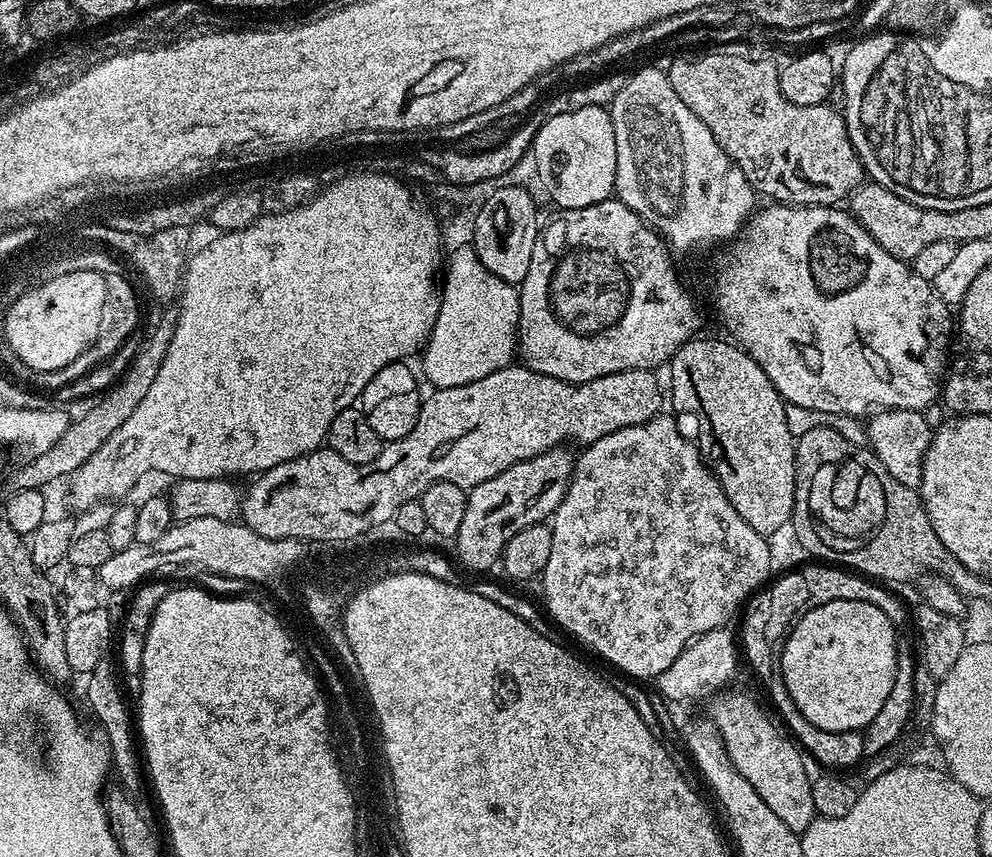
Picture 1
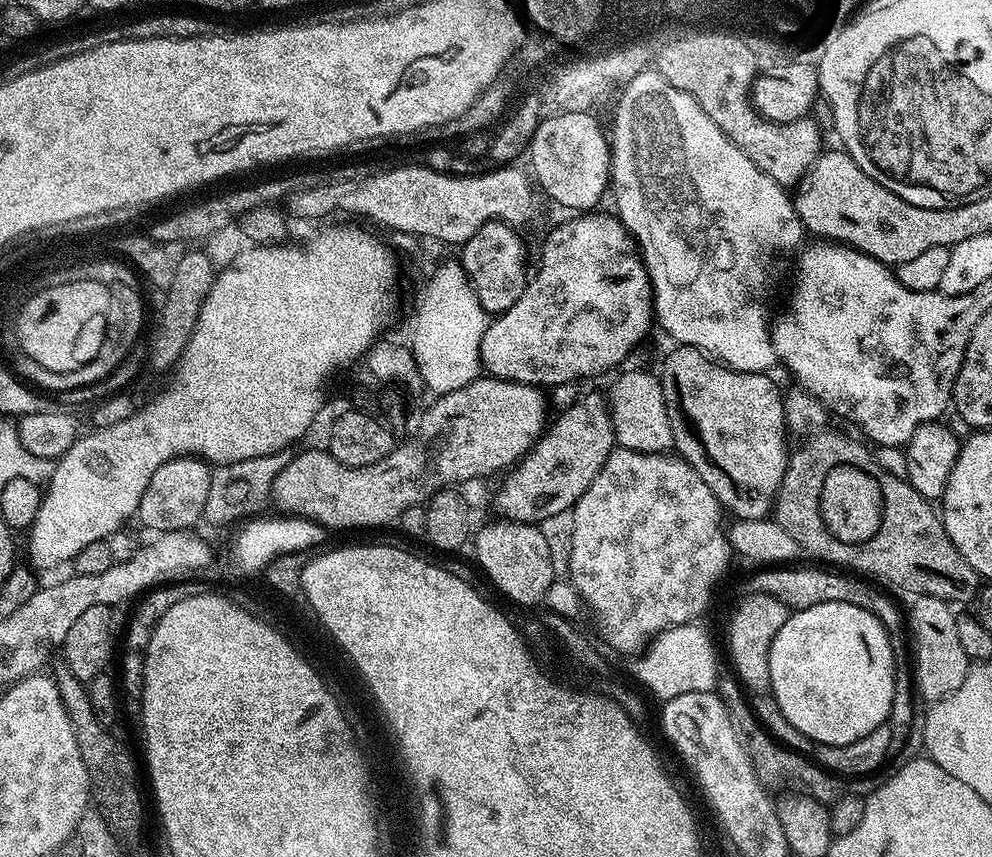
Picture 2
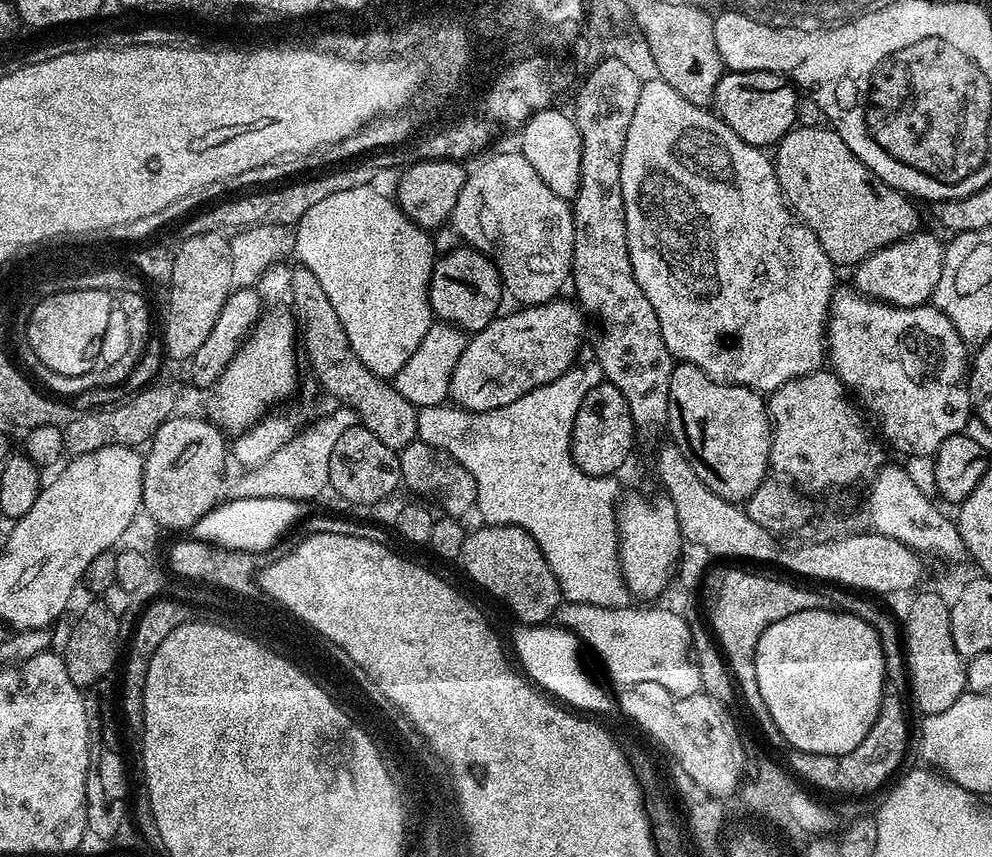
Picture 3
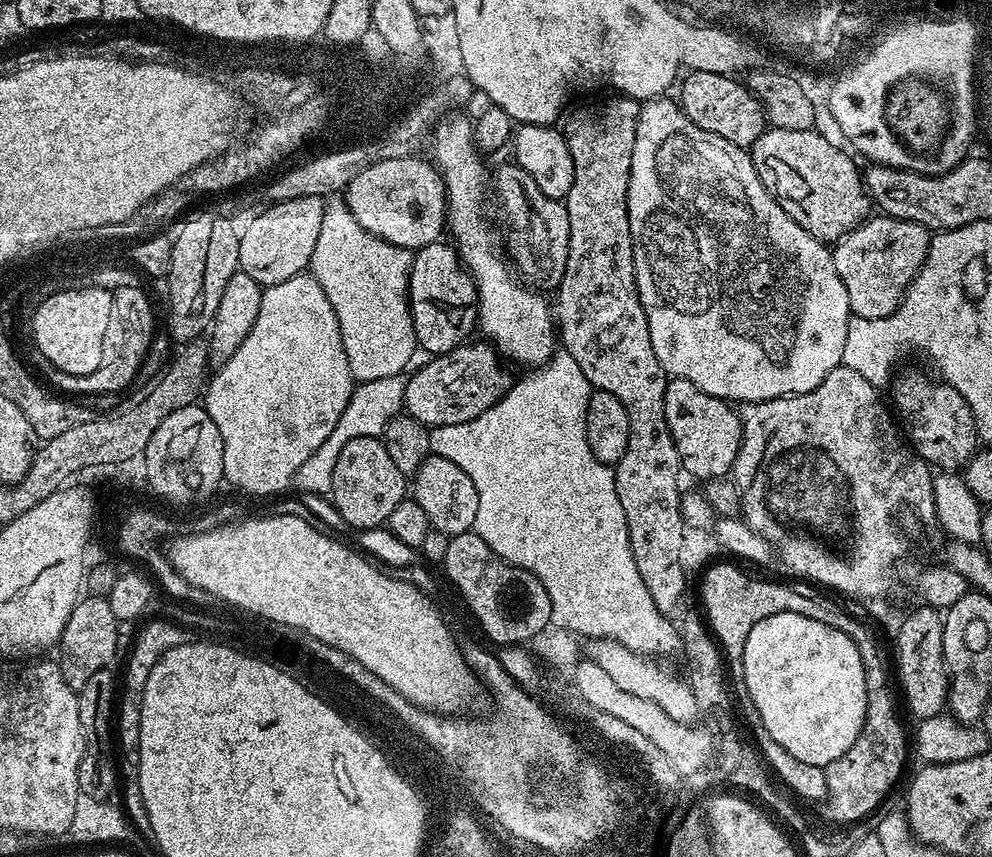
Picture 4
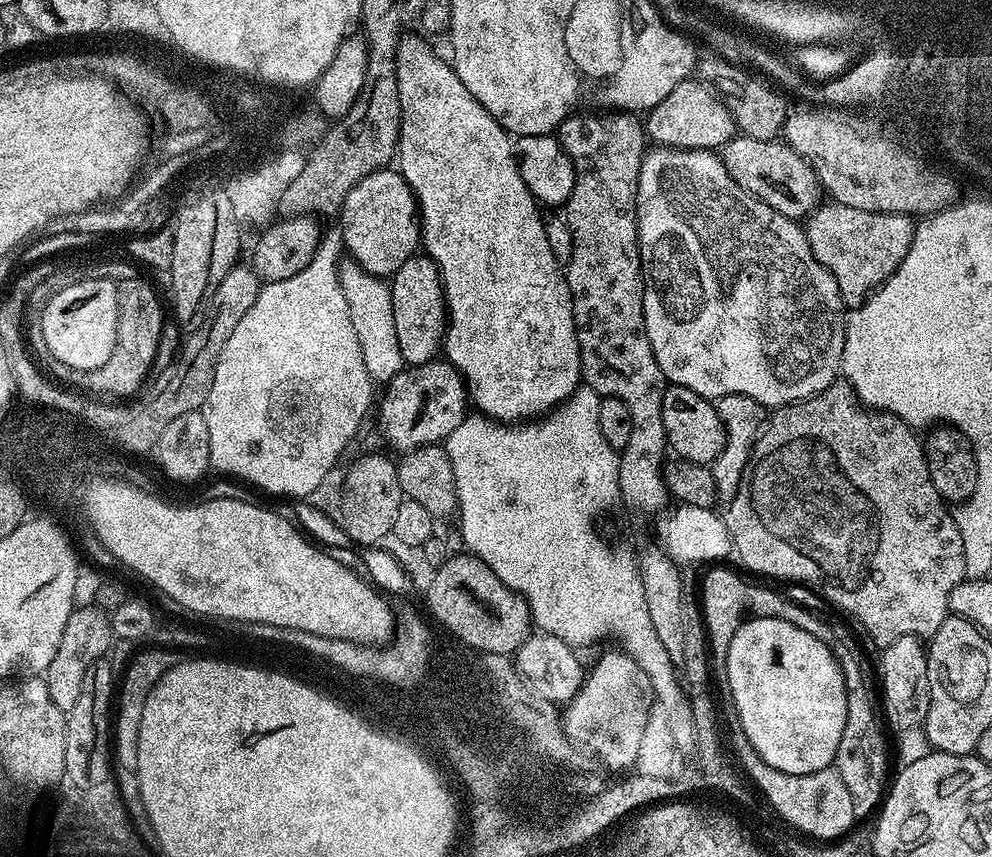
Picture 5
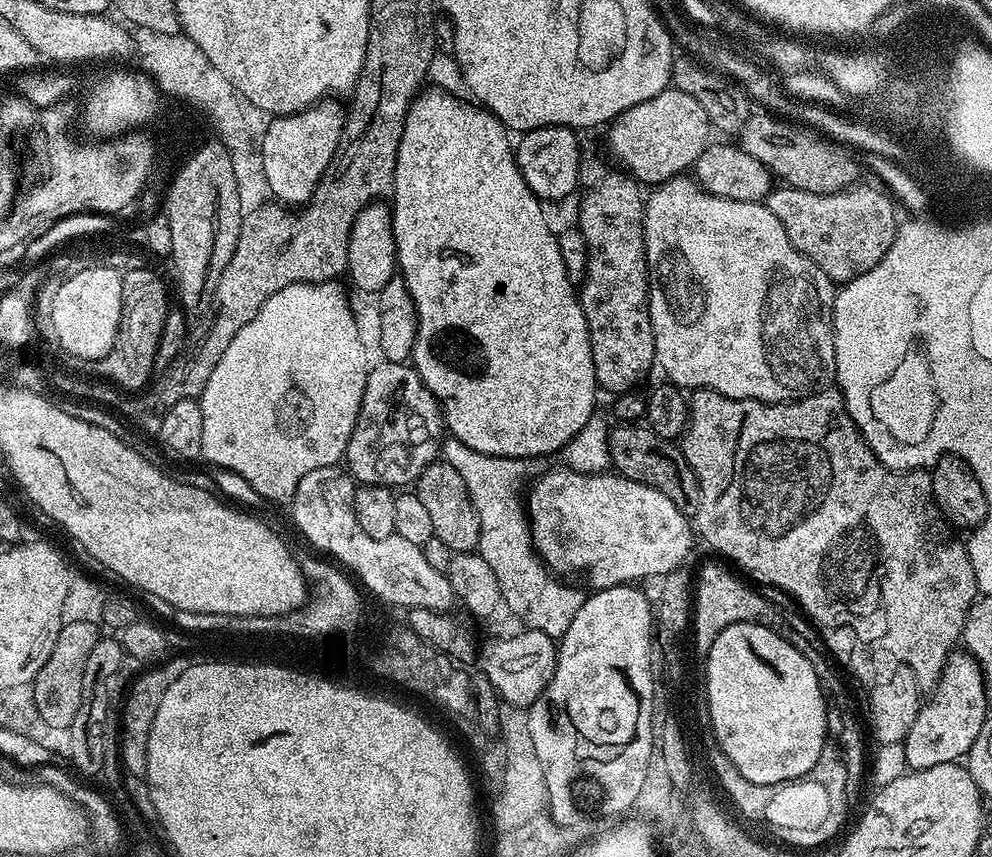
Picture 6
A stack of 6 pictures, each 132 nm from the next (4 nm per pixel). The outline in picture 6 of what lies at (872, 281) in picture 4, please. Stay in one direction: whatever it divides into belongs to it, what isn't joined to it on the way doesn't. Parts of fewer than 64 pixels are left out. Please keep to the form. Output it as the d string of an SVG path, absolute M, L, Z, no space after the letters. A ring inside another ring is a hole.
M776 186L769 192L766 201L770 214L774 214L778 222L782 222L792 245L807 260L817 264L836 286L849 284L854 278L866 274L866 270L878 266L896 237L898 219L896 220L896 208L892 205L891 198L876 188L860 187L853 186L830 194L814 194L810 190Z

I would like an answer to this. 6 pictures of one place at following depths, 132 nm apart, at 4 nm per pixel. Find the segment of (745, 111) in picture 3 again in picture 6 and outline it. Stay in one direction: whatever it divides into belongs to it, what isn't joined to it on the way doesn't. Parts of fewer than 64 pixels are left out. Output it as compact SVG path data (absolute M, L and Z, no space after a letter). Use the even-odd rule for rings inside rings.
M671 86L654 98L627 108L611 121L608 130L608 148L616 155L615 163L644 186L664 184L687 173L710 143L706 110L690 94Z

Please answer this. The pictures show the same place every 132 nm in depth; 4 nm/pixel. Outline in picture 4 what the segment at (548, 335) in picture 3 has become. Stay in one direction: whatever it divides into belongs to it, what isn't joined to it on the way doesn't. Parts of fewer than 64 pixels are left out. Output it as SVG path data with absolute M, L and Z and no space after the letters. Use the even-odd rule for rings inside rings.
M465 342L453 352L432 356L429 364L424 364L413 376L404 391L404 408L407 415L429 429L438 426L454 426L478 418L490 406L494 406L507 394L514 383L502 363L495 347L488 342L472 344Z

